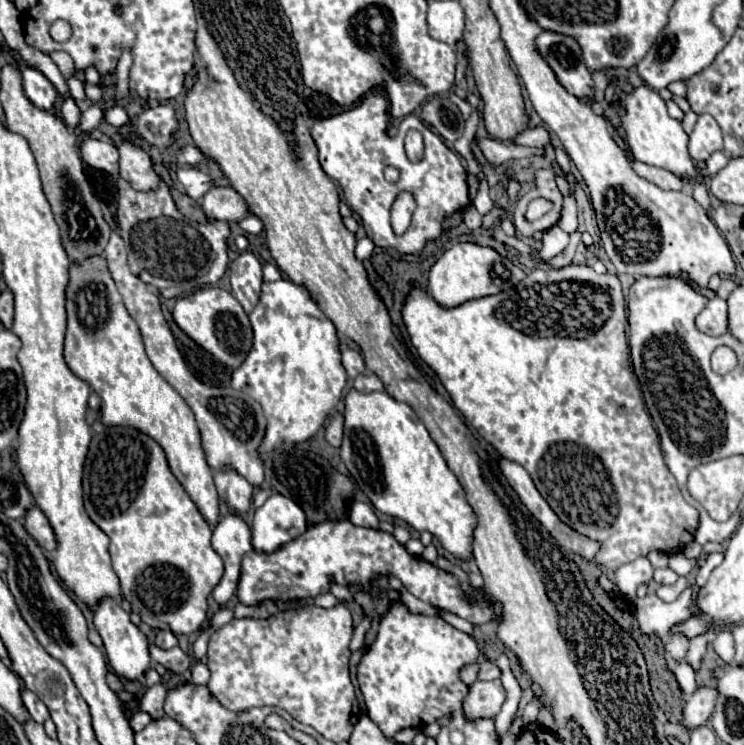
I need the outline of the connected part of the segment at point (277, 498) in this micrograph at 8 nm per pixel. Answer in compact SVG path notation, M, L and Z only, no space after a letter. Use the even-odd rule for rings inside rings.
M282 494L270 496L264 506L254 510L252 522L252 548L256 552L276 552L286 542L296 540L306 532L306 514Z

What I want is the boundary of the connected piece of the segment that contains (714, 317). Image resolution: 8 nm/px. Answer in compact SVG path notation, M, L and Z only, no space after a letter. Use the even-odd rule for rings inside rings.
M712 298L708 306L698 314L696 326L708 336L722 336L728 332L728 306L722 298Z

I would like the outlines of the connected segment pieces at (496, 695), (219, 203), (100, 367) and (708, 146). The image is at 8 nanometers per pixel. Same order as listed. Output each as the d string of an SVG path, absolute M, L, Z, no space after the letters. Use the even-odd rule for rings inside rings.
M500 680L474 682L468 698L464 700L464 714L468 718L496 718L504 700L506 692Z
M212 188L202 198L202 208L208 218L224 220L230 224L240 222L252 214L246 200L234 188Z
M102 256L92 260L70 260L70 282L66 286L68 330L64 340L64 358L68 368L82 378L102 400L102 422L106 426L132 426L152 436L166 452L170 470L186 488L190 498L210 524L216 524L218 492L212 470L206 464L200 432L190 406L182 396L156 372L146 356L142 334L124 308L122 296L108 272Z
M700 114L698 122L694 126L694 132L690 134L690 156L696 162L706 162L712 152L722 150L722 132L716 120L708 114Z

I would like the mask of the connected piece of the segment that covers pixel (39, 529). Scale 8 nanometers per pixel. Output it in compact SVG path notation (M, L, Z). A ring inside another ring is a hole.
M38 506L28 510L28 514L24 518L24 528L42 548L46 548L48 552L56 550L56 534L54 534L48 518L44 516L44 512Z

